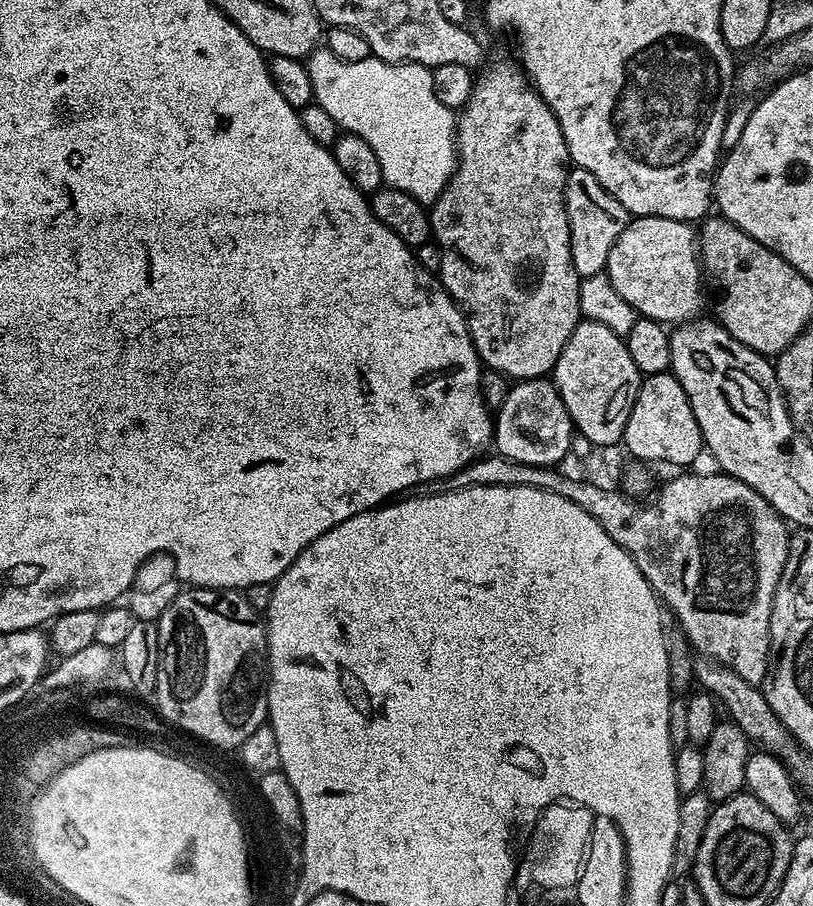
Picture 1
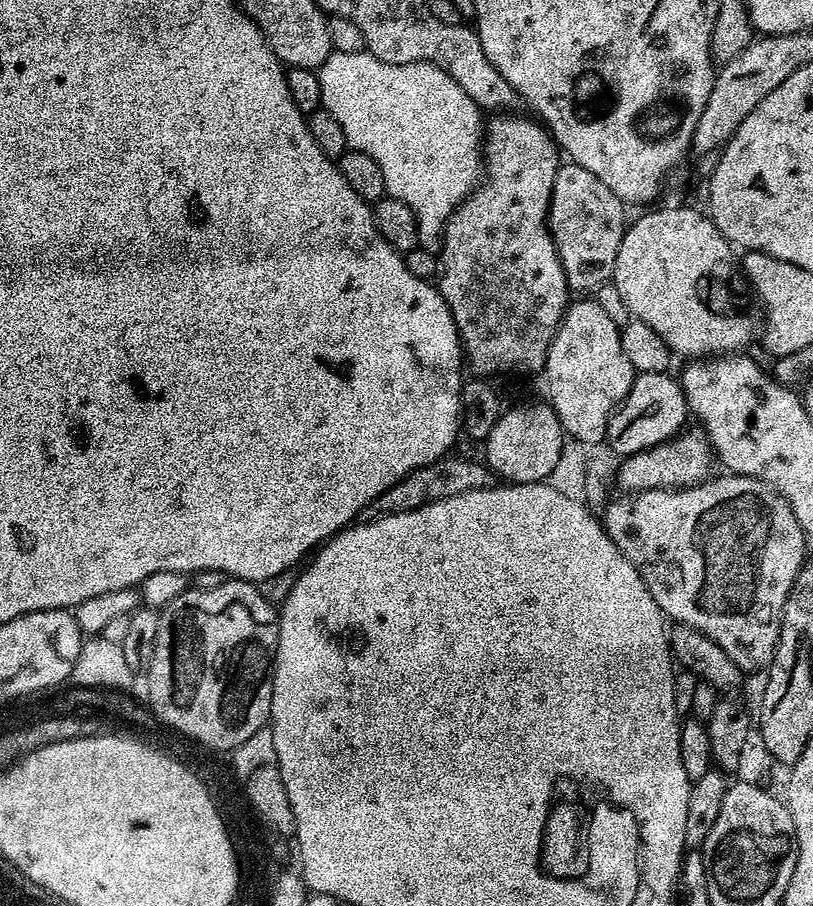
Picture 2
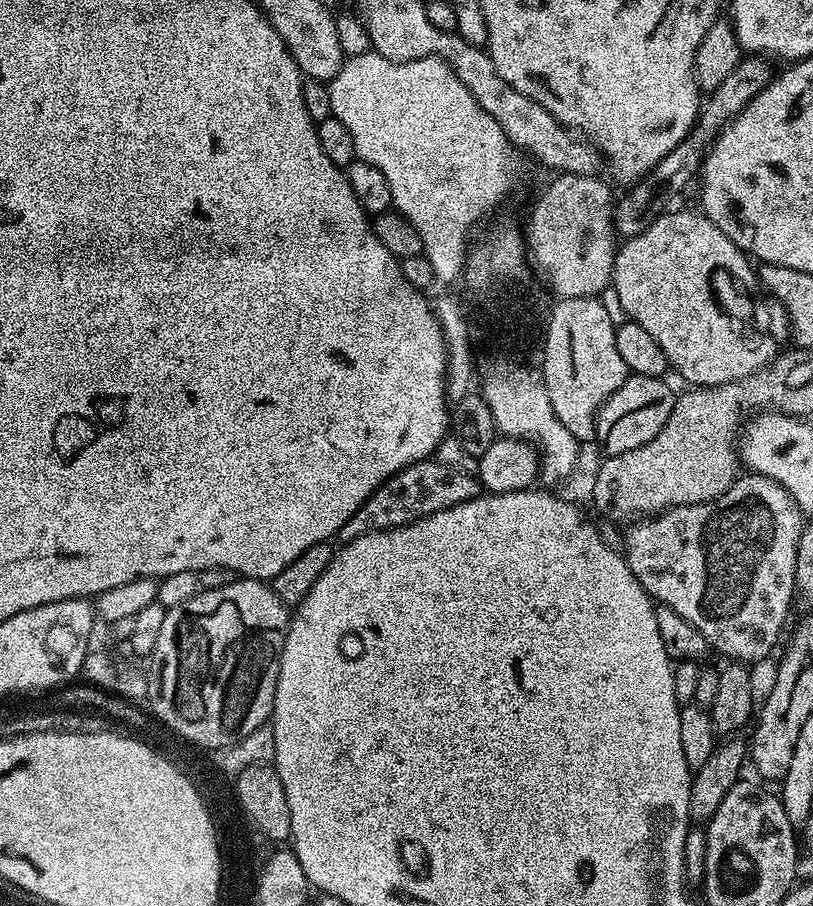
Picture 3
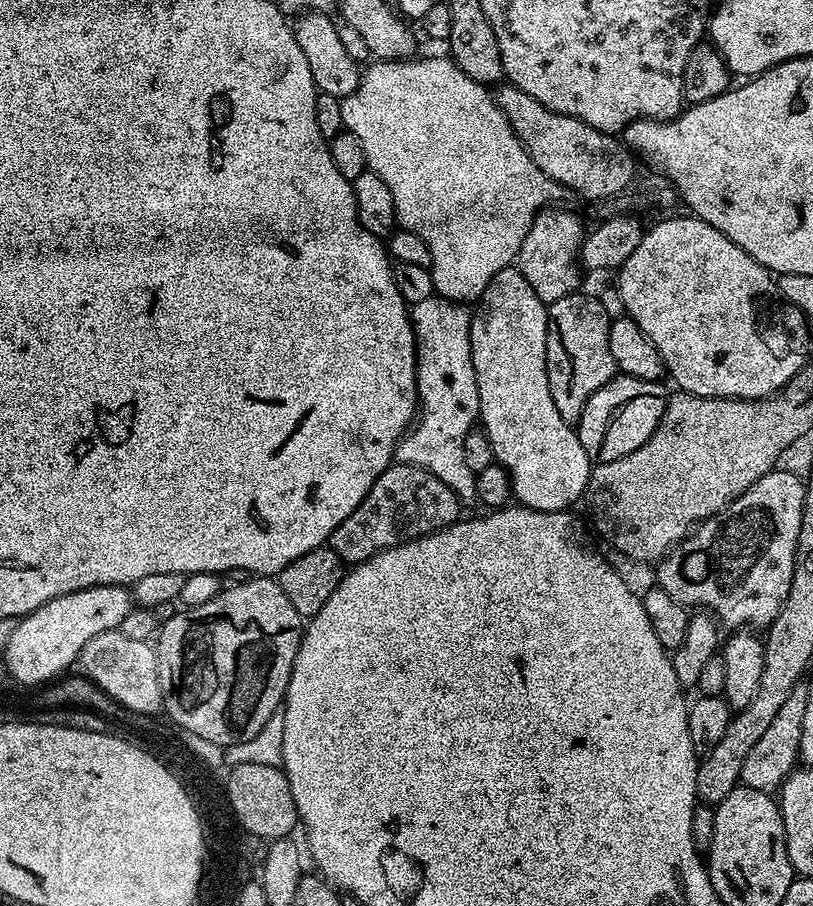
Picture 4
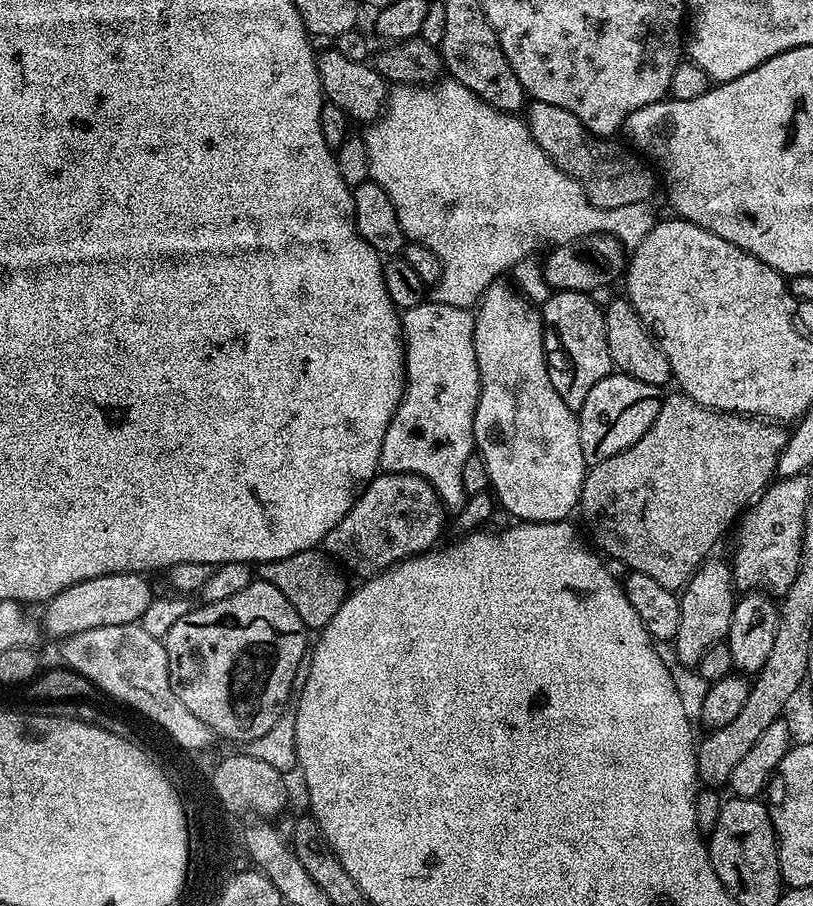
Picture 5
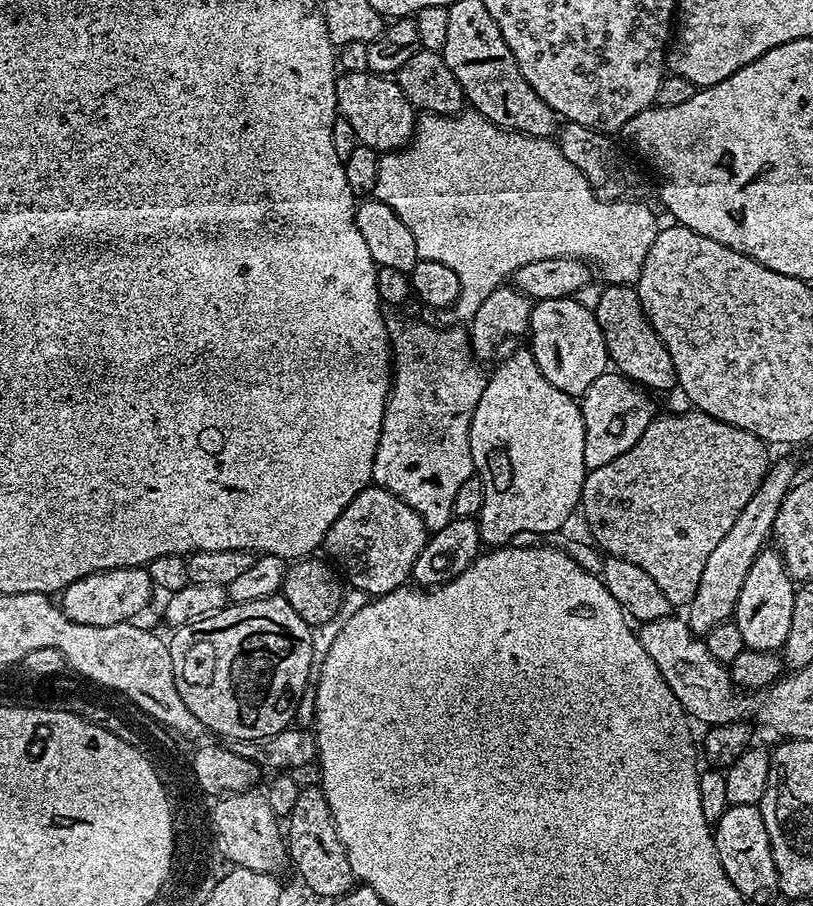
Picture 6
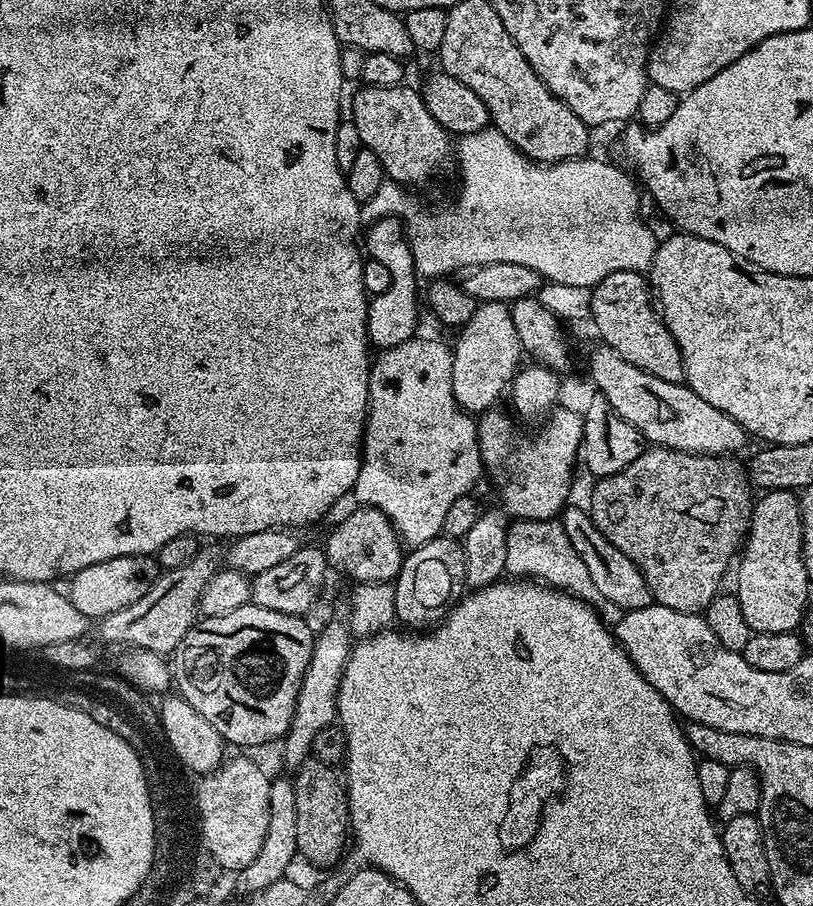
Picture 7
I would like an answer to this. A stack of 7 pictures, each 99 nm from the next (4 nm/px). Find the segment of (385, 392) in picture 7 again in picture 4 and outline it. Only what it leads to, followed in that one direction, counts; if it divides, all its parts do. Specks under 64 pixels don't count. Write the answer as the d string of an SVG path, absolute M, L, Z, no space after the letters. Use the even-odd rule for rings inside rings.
M433 294L423 302L411 305L412 329L416 335L416 398L418 415L411 428L396 444L395 463L430 470L434 478L442 478L461 502L476 500L476 472L466 466L466 434L480 419L478 382L474 378L474 358L470 354L470 322L472 312L461 301Z

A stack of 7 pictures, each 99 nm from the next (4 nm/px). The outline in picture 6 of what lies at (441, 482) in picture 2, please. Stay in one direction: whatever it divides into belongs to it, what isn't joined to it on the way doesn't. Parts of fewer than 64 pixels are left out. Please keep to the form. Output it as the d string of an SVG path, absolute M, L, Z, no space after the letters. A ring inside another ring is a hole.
M369 486L338 514L322 548L328 551L327 559L339 569L345 581L349 580L351 587L375 598L409 583L414 562L418 562L418 554L422 554L429 535L420 515L405 500L385 488Z

